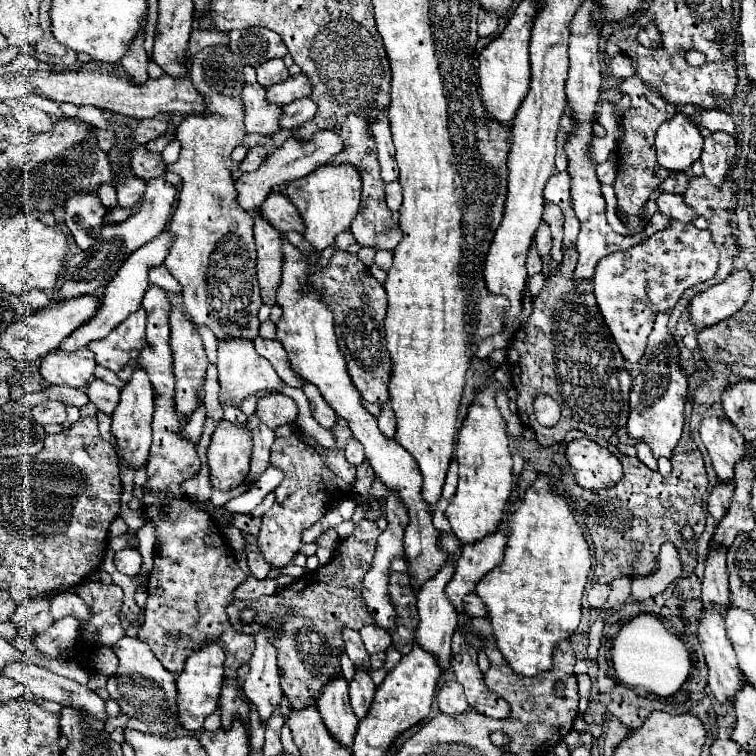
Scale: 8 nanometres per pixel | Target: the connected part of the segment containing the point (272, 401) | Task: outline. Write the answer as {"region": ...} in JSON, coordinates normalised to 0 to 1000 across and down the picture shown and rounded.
{"region":[[[357,519],[357,521],[341,526],[339,548],[341,548],[341,556],[347,556],[360,569],[365,569],[368,563],[373,563],[378,558],[389,558],[394,540],[386,526],[370,521],[370,519]]]}

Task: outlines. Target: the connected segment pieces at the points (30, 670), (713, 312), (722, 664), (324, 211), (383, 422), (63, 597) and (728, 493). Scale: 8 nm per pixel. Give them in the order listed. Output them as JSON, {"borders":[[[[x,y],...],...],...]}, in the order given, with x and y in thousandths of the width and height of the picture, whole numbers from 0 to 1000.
{"borders":[[[[13,876],[3,884],[3,892],[11,897],[19,897],[21,902],[29,902],[37,915],[42,915],[48,923],[71,926],[82,934],[103,934],[103,939],[114,944],[124,944],[124,950],[140,955],[140,929],[127,915],[122,915],[116,907],[106,907],[103,902],[77,894],[56,881],[40,878],[40,876]]],[[[987,357],[968,360],[958,373],[921,389],[913,397],[910,418],[921,439],[939,434],[984,405],[995,381],[995,365]]],[[[942,802],[942,804],[931,804],[929,807],[929,815],[926,815],[926,823],[923,823],[923,836],[921,836],[923,847],[926,847],[926,857],[931,862],[931,870],[934,870],[934,878],[937,878],[937,907],[939,913],[944,915],[944,921],[952,926],[952,929],[960,929],[960,926],[968,926],[971,918],[984,907],[987,897],[976,881],[976,870],[971,865],[971,857],[960,841],[960,828],[958,828],[958,815],[952,812],[950,802]]],[[[426,220],[421,228],[413,228],[397,238],[389,238],[378,246],[378,259],[394,275],[402,291],[402,317],[418,331],[426,333],[429,328],[442,328],[442,315],[452,304],[463,304],[466,291],[476,278],[476,230],[468,220]]],[[[513,532],[505,534],[505,545],[503,545],[503,550],[500,550],[500,563],[503,563],[503,569],[505,569],[505,574],[508,574],[511,579],[519,579],[521,571],[524,571],[521,545],[519,545],[519,540],[516,540]]],[[[82,783],[82,786],[74,786],[66,796],[66,812],[71,820],[79,820],[85,815],[101,815],[106,817],[106,823],[111,825],[116,820],[116,802],[108,796],[108,791],[103,791],[101,786],[95,783]]],[[[963,635],[963,638],[950,638],[942,651],[939,651],[939,659],[937,659],[937,677],[944,683],[944,688],[950,690],[958,677],[963,675],[963,667],[966,667],[966,659],[971,653],[971,638]]]]}

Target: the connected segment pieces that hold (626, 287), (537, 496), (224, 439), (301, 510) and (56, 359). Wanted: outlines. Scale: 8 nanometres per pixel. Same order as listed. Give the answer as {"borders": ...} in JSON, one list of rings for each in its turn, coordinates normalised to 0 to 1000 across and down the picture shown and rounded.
{"borders":[[[[892,291],[886,294],[884,302],[870,304],[857,317],[836,325],[833,331],[812,333],[812,336],[796,341],[786,360],[786,389],[788,389],[791,407],[799,418],[799,426],[807,434],[807,442],[812,444],[823,471],[831,479],[841,481],[854,463],[857,442],[862,437],[868,415],[884,413],[899,397],[899,392],[905,389],[907,381],[944,368],[947,357],[950,357],[950,331],[942,320],[939,304],[923,304],[913,294],[892,294]]],[[[714,627],[712,638],[706,638],[693,659],[683,652],[675,656],[675,688],[672,688],[672,722],[667,730],[667,741],[648,754],[632,772],[630,786],[638,791],[643,802],[643,812],[651,823],[653,847],[669,876],[685,894],[712,894],[733,878],[733,860],[738,849],[751,847],[770,816],[770,783],[778,767],[778,757],[783,749],[778,717],[759,690],[749,661],[730,648],[730,638],[725,630]]],[[[291,556],[275,590],[280,643],[288,648],[304,648],[317,643],[331,624],[333,593],[336,585],[328,561],[320,563]]],[[[455,553],[437,566],[439,577],[444,579],[444,595],[426,593],[415,577],[386,571],[384,577],[365,579],[357,601],[357,614],[376,624],[376,635],[362,648],[365,664],[362,669],[347,683],[347,698],[341,706],[341,722],[349,738],[360,749],[378,749],[386,743],[392,730],[397,728],[397,709],[405,698],[426,685],[442,667],[452,659],[466,656],[468,638],[471,638],[471,619],[455,603],[458,585],[468,577],[466,569],[458,563]]],[[[71,463],[56,474],[53,495],[66,511],[93,511],[93,513],[114,513],[124,503],[124,466],[103,463],[103,466],[82,466]]]]}

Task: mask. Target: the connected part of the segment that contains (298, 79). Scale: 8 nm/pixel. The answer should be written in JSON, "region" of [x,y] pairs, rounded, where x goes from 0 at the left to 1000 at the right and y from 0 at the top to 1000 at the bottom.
{"region":[[[394,98],[389,103],[370,108],[370,111],[354,114],[352,132],[362,135],[365,140],[376,140],[376,138],[384,138],[394,130],[402,130],[405,124],[410,124],[410,119],[413,119],[413,111],[407,108],[407,103],[402,98]]]}

